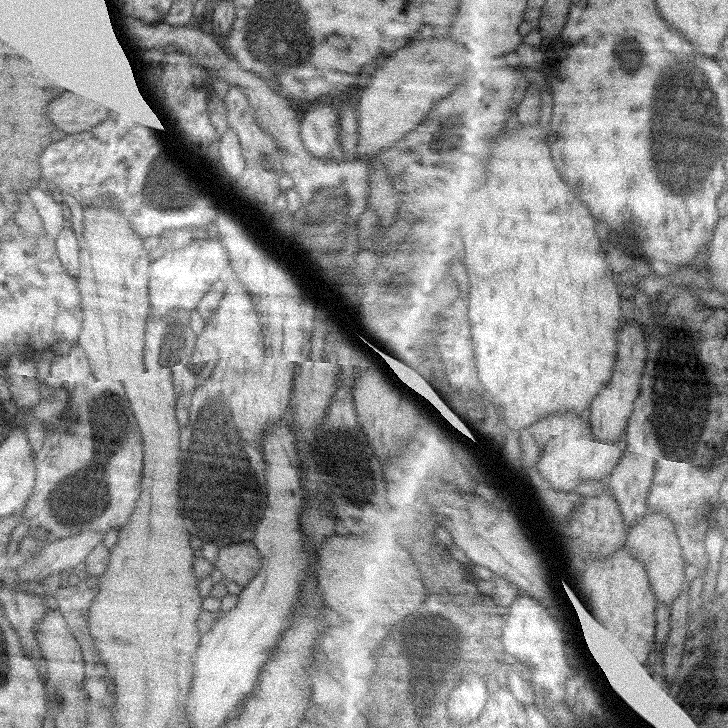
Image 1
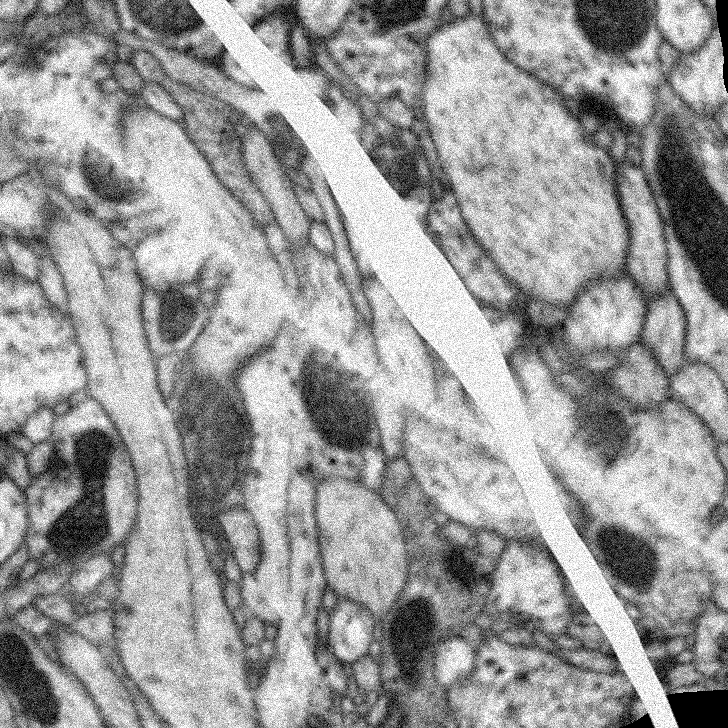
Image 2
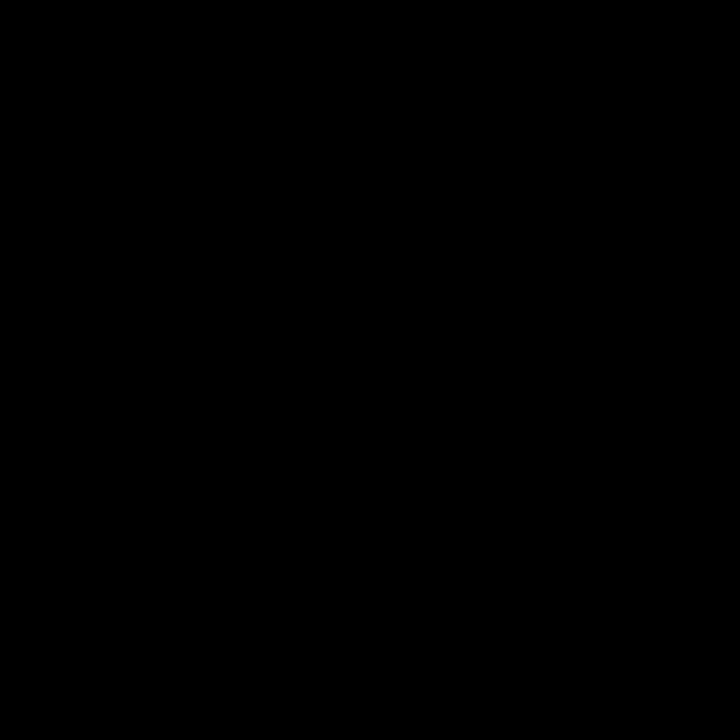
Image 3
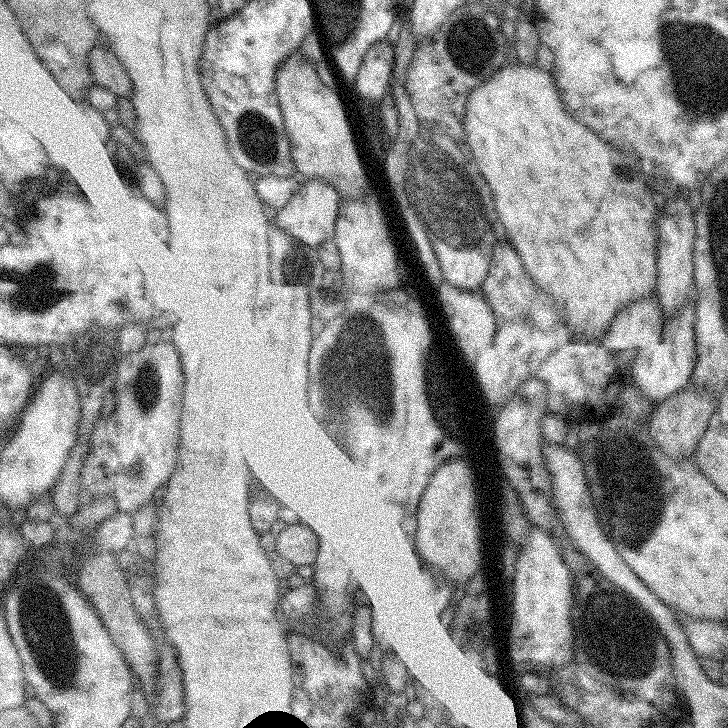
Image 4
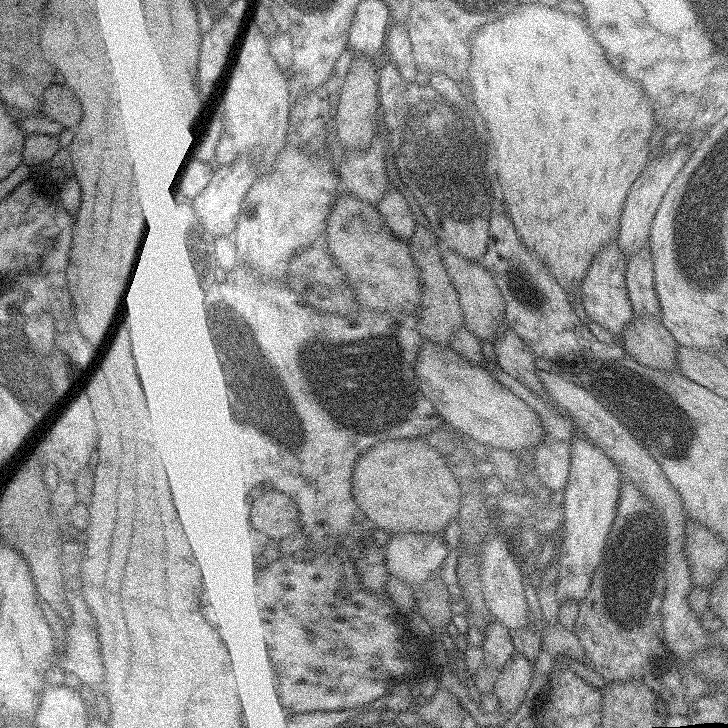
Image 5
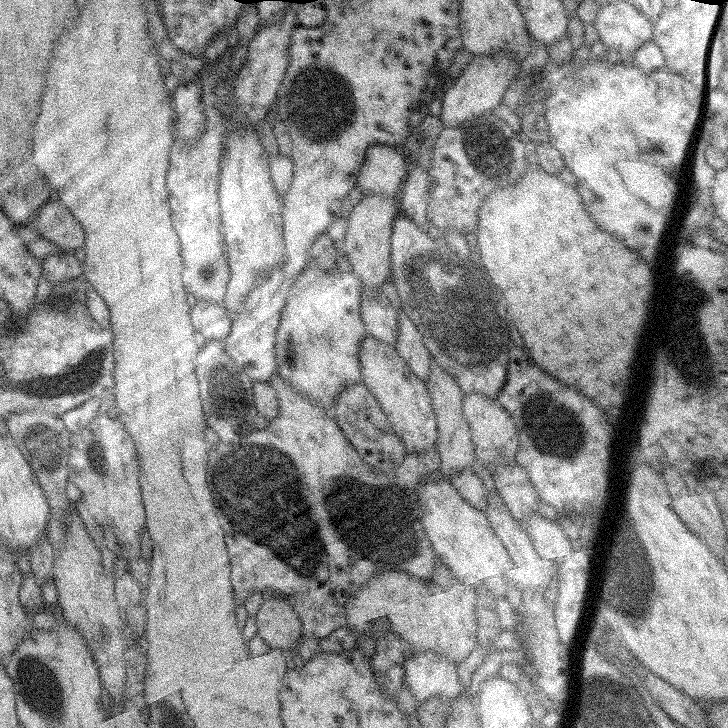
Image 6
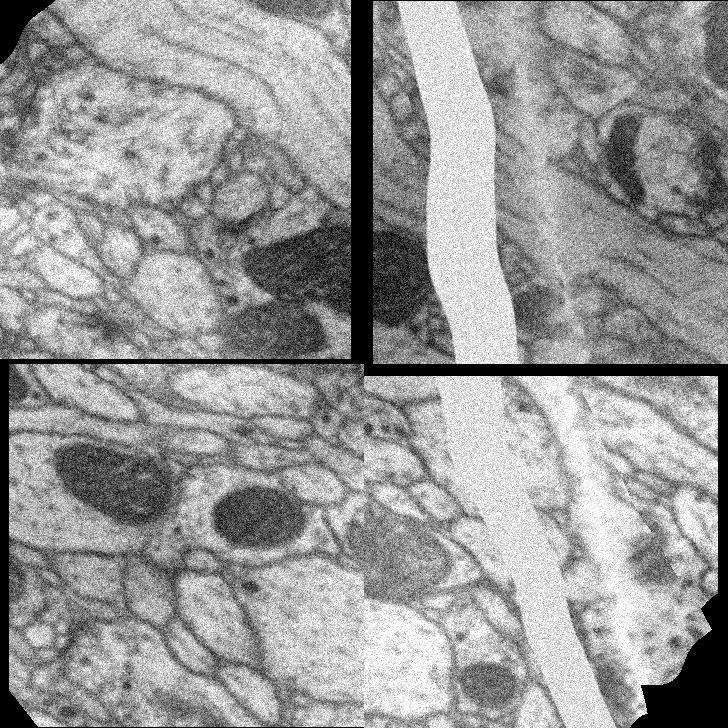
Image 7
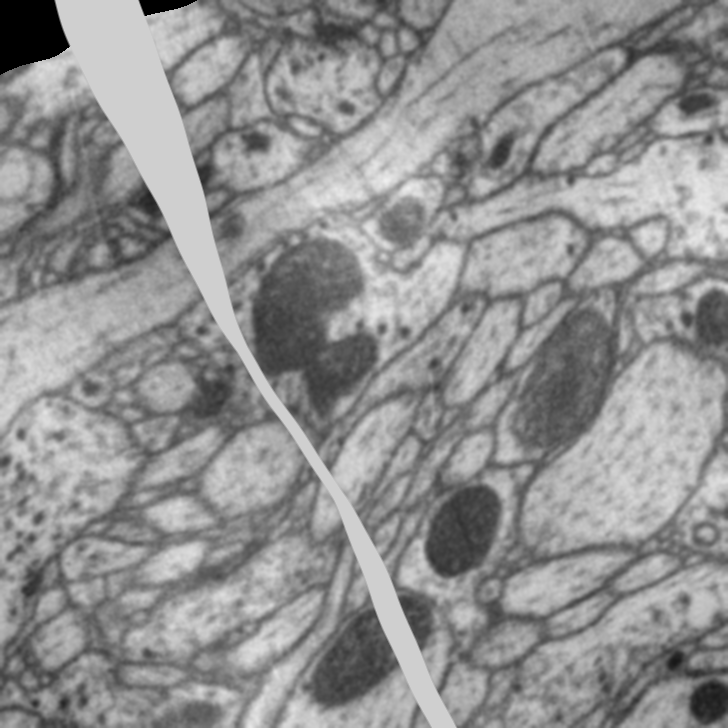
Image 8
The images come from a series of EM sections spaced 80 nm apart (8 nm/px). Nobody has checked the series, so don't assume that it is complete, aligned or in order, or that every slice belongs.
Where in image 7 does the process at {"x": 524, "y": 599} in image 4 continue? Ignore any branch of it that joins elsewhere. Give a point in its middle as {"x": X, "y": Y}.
{"x": 67, "y": 381}

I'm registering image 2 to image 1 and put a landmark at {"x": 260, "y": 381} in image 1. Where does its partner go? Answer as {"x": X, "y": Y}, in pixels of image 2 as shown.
{"x": 246, "y": 333}

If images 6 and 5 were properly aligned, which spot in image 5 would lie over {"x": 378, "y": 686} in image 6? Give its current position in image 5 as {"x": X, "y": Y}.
{"x": 364, "y": 568}

